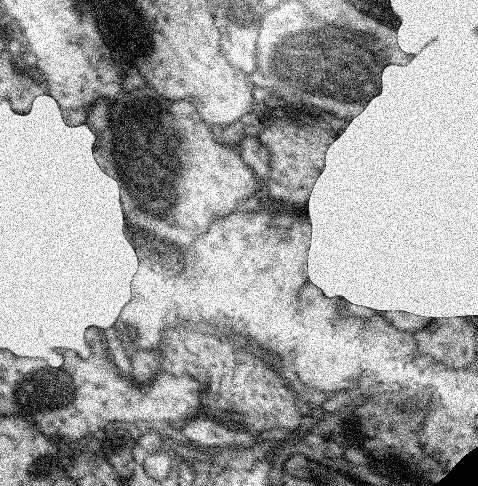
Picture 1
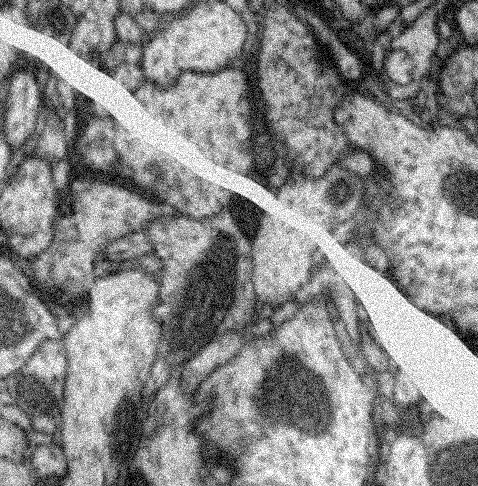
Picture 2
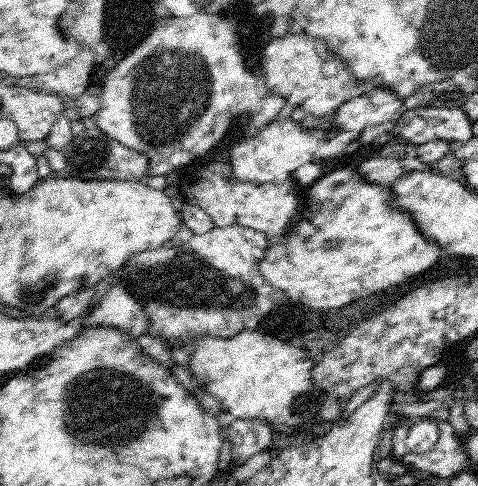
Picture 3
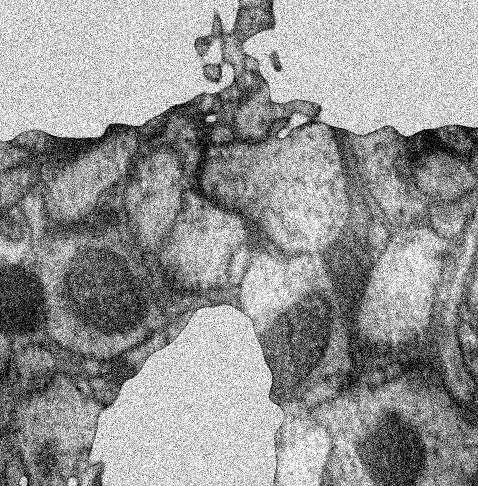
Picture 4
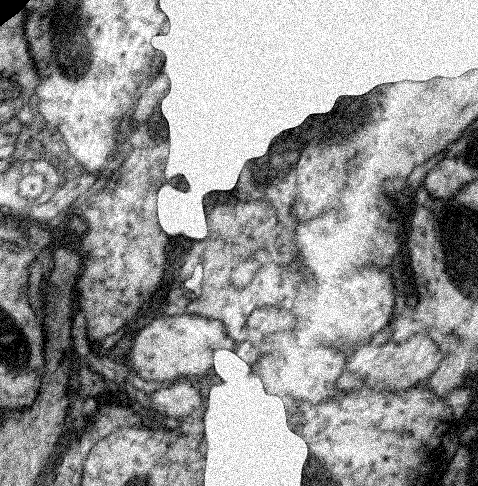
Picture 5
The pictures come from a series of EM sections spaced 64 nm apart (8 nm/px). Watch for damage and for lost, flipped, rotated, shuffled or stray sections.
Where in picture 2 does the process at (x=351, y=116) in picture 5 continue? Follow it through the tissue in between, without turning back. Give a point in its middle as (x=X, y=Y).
(x=212, y=280)

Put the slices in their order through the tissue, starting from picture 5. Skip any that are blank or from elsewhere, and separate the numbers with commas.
5, 3, 2, 1, 4

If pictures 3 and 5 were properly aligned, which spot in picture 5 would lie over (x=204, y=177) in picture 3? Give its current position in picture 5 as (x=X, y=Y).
(x=390, y=230)

